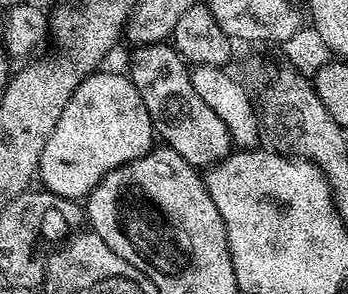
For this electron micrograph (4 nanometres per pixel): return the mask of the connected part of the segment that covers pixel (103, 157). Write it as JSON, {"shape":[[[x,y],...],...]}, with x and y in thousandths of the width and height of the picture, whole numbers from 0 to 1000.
{"shape":[[[293,248],[256,252],[213,306],[184,381],[172,381],[172,408],[161,408],[161,435],[149,435],[149,463],[138,463],[138,490],[126,490],[126,517],[115,531],[106,602],[115,619],[121,605],[118,629],[129,643],[175,673],[244,677],[259,650],[282,636],[310,582],[414,531],[448,483],[443,415],[371,262],[359,248]]]}

